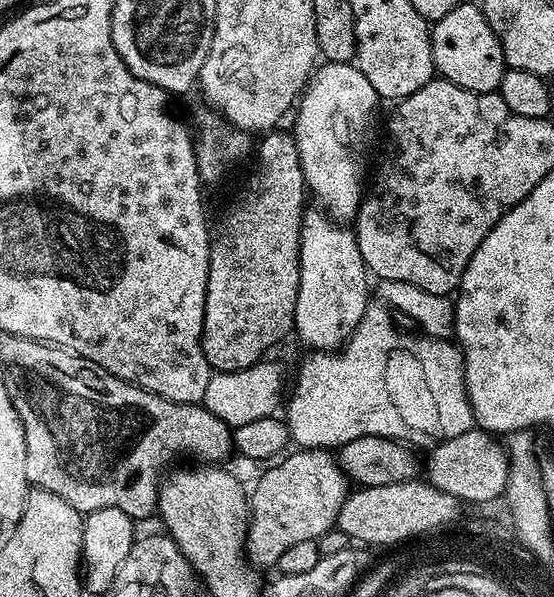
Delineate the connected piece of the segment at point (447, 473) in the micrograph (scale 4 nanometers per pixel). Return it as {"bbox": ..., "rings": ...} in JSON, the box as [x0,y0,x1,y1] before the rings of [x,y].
{"bbox":[424,429,510,503],"rings":[[[475,429],[437,444],[424,459],[424,475],[429,483],[466,503],[490,503],[505,492],[510,481],[510,456],[491,432]]]}

